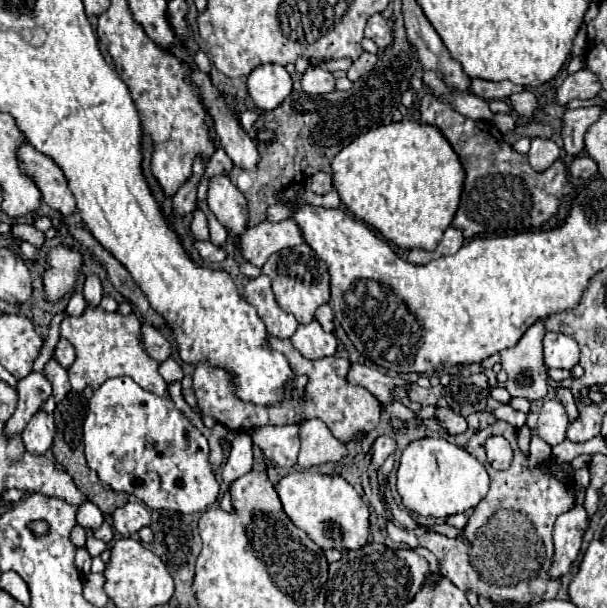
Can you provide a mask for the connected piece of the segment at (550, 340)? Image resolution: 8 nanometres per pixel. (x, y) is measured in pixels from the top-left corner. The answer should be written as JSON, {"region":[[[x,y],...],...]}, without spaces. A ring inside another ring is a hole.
{"region":[[[549,331],[543,339],[543,359],[547,367],[573,369],[579,363],[579,345],[565,333]]]}

